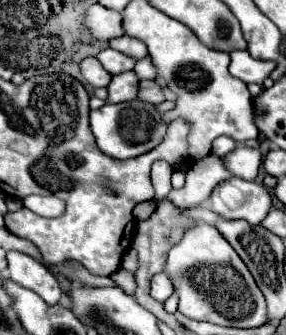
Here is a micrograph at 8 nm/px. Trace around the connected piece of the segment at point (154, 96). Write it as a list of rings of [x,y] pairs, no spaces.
[[[141,80],[137,98],[143,100],[143,102],[149,102],[149,104],[161,104],[165,100],[163,94],[161,94],[159,84],[155,80]]]

